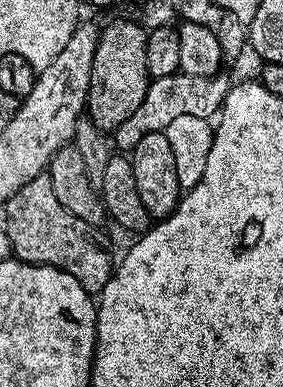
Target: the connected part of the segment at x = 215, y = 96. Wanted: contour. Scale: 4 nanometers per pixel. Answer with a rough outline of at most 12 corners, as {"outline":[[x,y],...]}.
{"outline":[[176,72],[148,85],[113,131],[130,152],[177,116],[214,119],[229,82]]}

